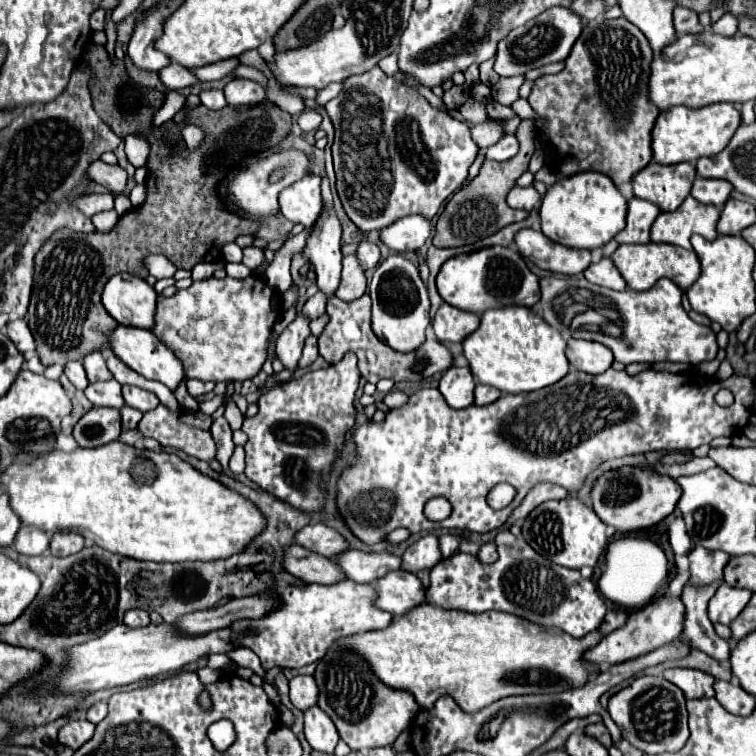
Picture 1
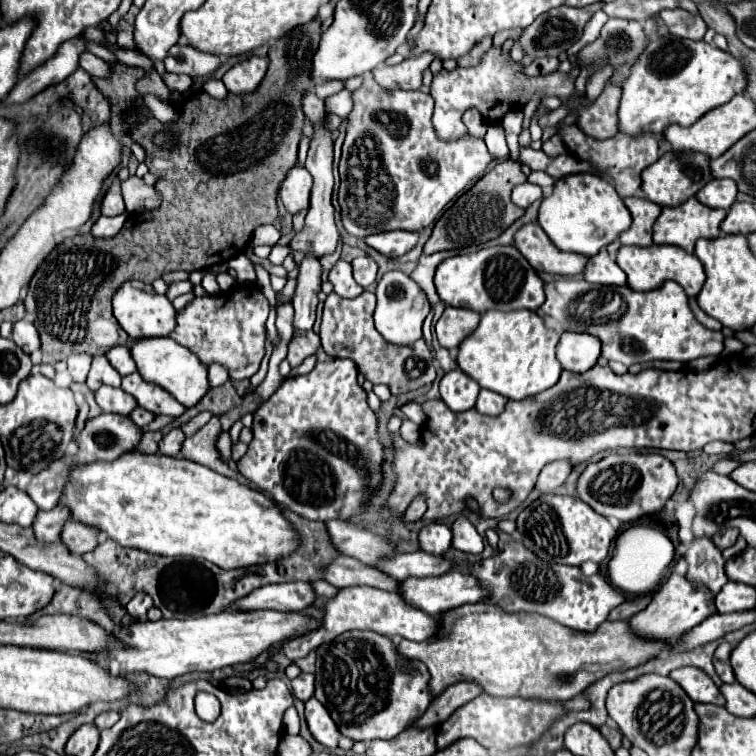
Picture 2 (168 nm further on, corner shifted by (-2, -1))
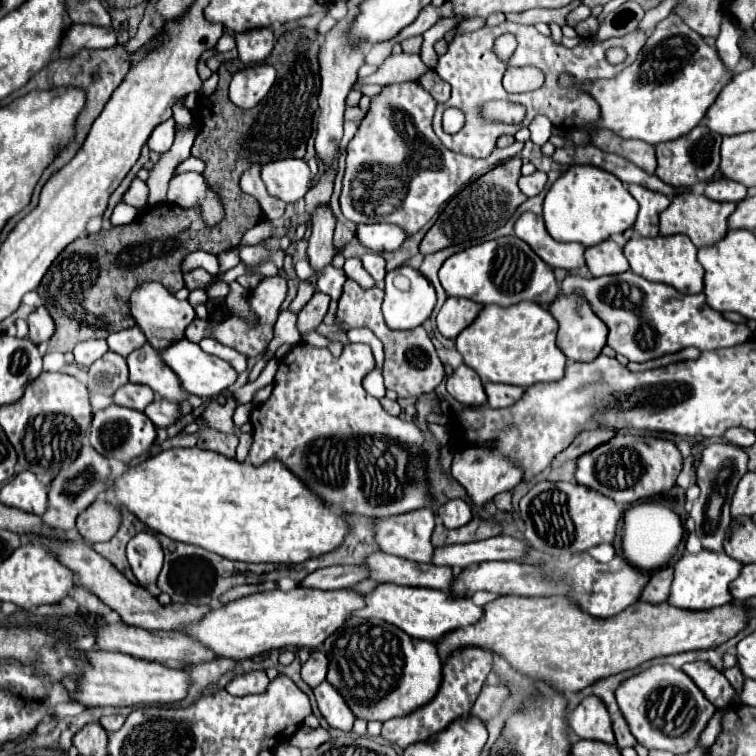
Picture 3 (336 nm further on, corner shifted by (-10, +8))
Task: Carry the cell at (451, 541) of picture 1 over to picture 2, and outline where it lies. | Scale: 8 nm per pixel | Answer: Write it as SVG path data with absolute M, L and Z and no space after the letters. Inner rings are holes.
M459 516L459 518L453 522L451 532L453 532L453 542L451 542L451 546L453 546L455 550L469 552L469 554L481 554L481 552L483 552L483 538L481 538L479 532L475 530L475 526L467 520L467 516Z

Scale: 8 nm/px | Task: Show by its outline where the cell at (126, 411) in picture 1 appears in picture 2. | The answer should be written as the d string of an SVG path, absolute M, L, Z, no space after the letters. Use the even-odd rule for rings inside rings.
M135 408L131 414L129 414L129 418L139 426L139 428L143 428L143 426L147 426L153 418L155 418L155 414L151 414L151 412L147 412L147 410L143 410L143 408Z

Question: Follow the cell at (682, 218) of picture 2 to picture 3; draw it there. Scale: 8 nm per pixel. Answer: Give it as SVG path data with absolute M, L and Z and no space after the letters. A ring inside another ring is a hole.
M679 193L673 197L671 205L661 213L661 235L687 235L695 247L715 245L727 235L727 217L735 211L735 203L717 203L701 193Z

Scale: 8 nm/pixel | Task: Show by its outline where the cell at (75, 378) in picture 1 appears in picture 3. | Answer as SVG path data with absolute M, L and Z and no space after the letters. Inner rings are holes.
M91 339L91 341L79 343L73 349L73 355L75 355L75 363L79 363L83 367L89 367L93 361L97 361L99 357L103 357L103 353L107 353L107 351L109 351L107 341L103 341L103 339Z

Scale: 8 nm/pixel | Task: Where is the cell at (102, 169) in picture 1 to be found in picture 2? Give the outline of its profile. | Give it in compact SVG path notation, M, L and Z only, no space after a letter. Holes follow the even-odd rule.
M129 176L121 182L121 194L127 206L127 212L137 210L153 210L159 206L159 194L155 188L145 186L137 176Z

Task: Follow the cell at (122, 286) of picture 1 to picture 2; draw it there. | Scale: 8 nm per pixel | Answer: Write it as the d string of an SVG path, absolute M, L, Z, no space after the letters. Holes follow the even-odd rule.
M129 280L119 286L119 290L113 296L113 314L121 328L129 334L129 338L169 336L169 332L175 328L175 308L167 300L167 296L157 294L151 286L139 280Z

